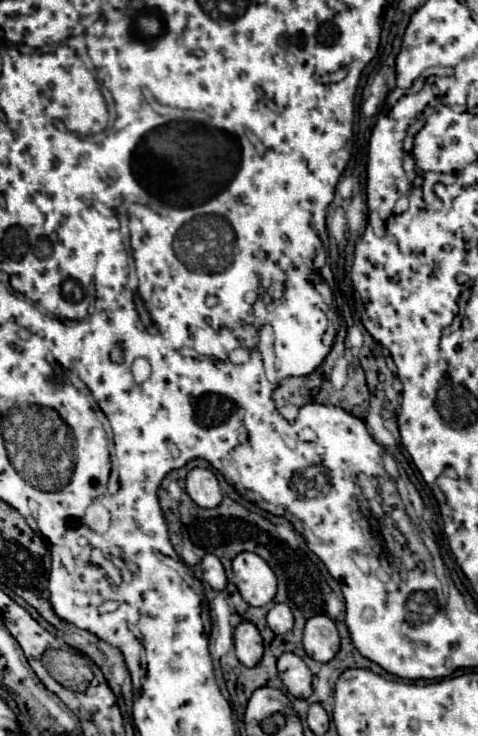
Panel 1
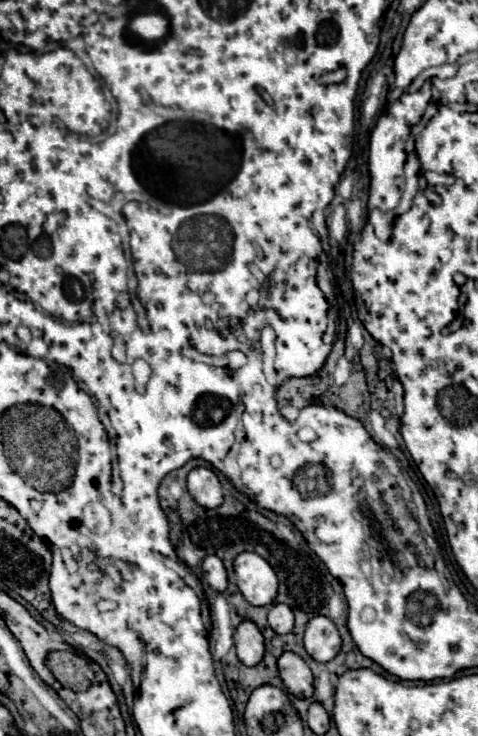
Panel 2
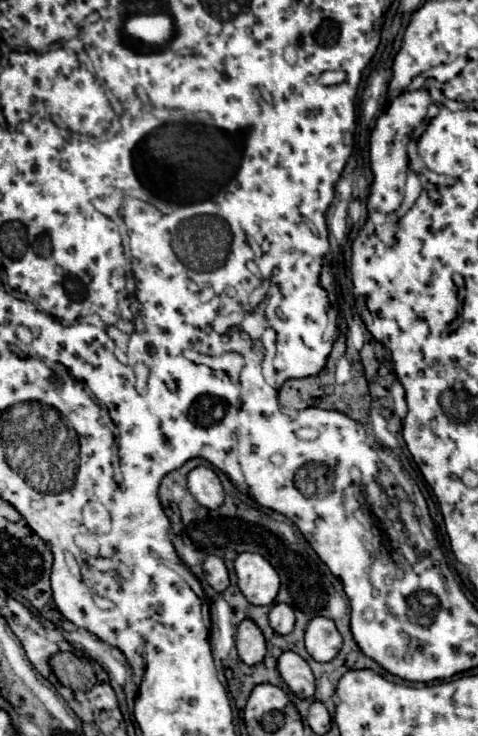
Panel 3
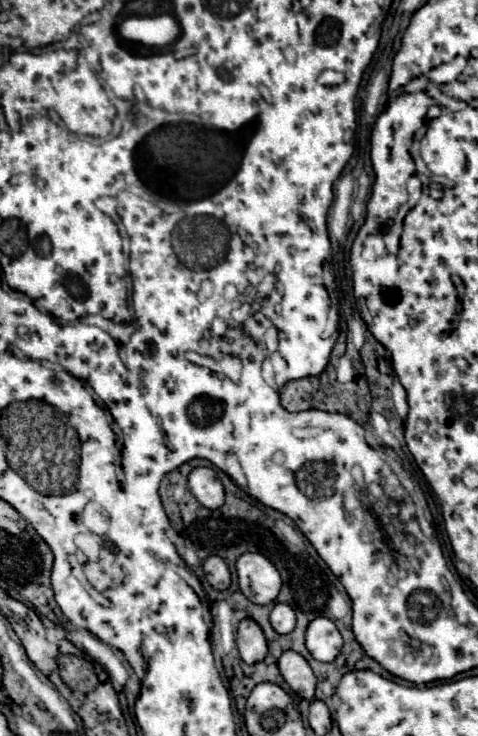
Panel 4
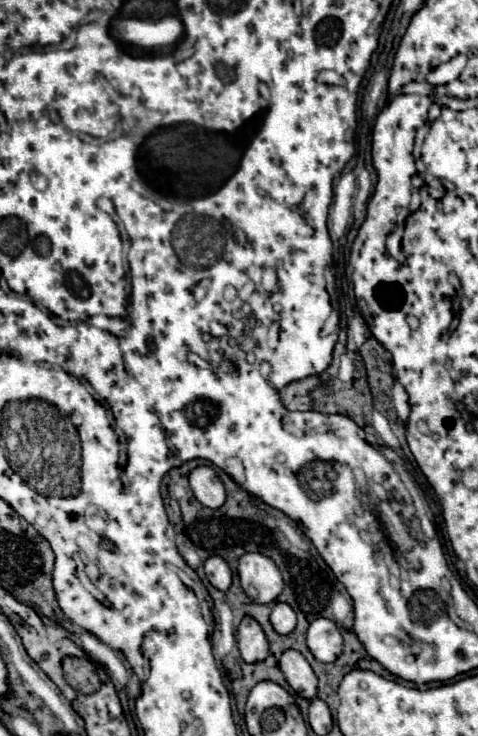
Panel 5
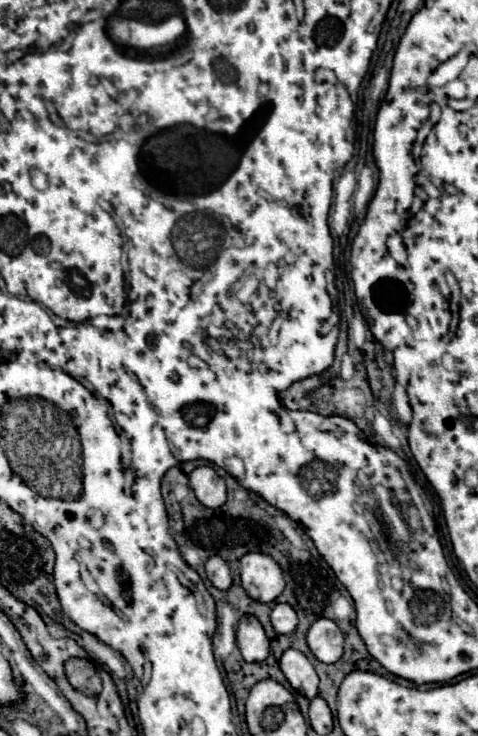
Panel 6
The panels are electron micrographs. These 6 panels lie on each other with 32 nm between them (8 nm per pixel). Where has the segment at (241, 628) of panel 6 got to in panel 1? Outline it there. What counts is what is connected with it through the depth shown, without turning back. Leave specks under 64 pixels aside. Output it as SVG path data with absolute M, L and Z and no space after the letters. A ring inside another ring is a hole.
M244 620L236 626L234 646L236 646L236 656L244 666L252 668L262 660L262 654L264 654L262 636L252 622Z

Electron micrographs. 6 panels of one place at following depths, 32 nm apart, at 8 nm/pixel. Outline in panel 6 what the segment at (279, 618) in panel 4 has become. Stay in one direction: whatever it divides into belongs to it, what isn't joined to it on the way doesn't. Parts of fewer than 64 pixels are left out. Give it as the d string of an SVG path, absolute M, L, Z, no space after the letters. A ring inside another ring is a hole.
M276 604L272 610L272 626L278 634L290 634L298 626L298 616L290 604Z

